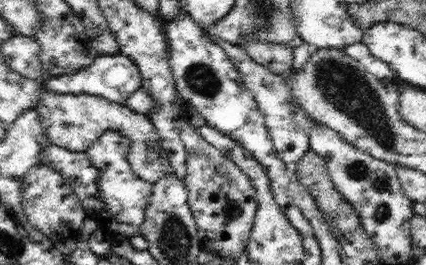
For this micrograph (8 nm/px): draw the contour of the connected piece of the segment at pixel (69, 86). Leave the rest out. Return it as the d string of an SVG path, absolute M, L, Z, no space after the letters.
M121 53L117 55L100 54L95 58L95 62L91 63L91 66L87 66L86 69L81 69L63 77L50 78L49 80L44 78L41 80L41 86L48 91L74 95L79 93L99 95L110 99L111 102L125 104L131 94L141 87L141 71L139 71L135 61L121 55Z

